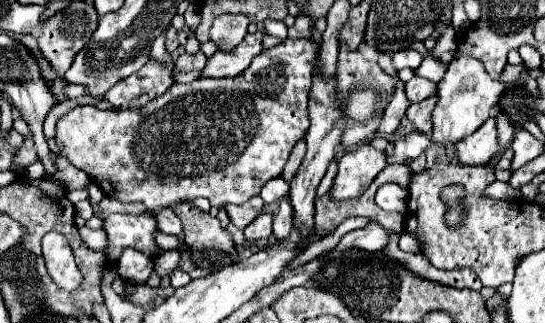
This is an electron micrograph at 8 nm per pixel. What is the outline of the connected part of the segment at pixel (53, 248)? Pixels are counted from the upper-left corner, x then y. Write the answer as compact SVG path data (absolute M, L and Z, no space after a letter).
M54 231L44 235L42 239L42 255L46 269L50 277L66 291L74 291L82 283L82 273L74 263L72 249L68 241L64 241L62 235L56 235Z

